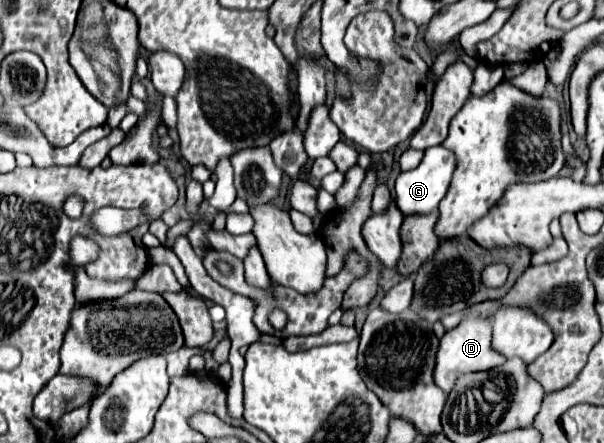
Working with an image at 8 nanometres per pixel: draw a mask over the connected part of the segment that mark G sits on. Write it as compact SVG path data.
M432 146L424 152L422 162L408 172L402 172L396 180L396 206L402 214L428 214L436 212L440 200L446 196L456 170L456 154L444 146Z

